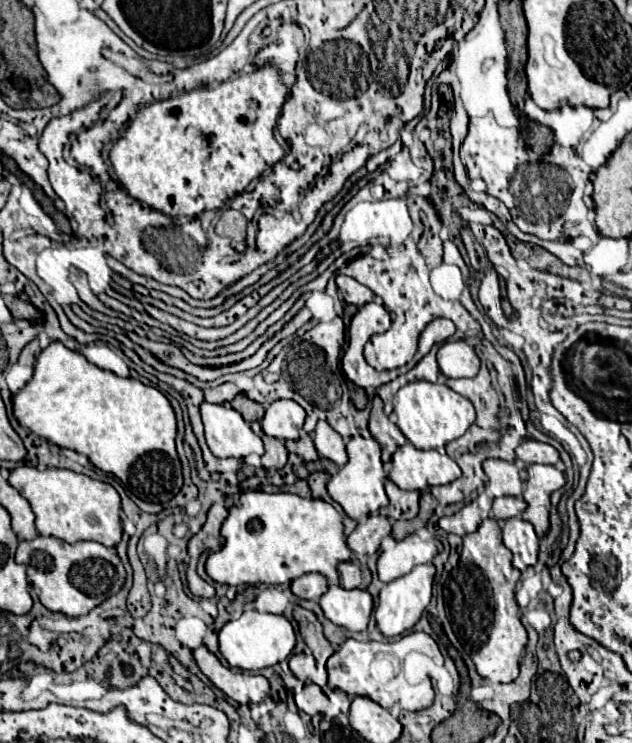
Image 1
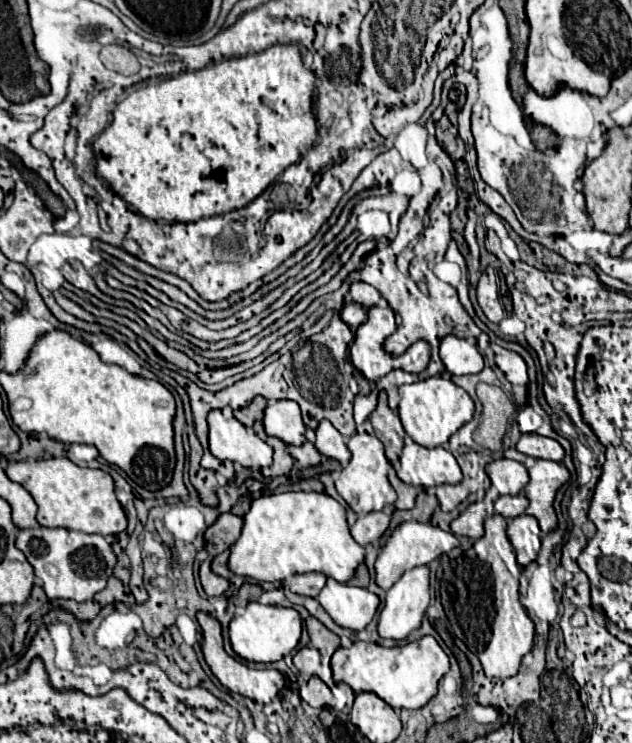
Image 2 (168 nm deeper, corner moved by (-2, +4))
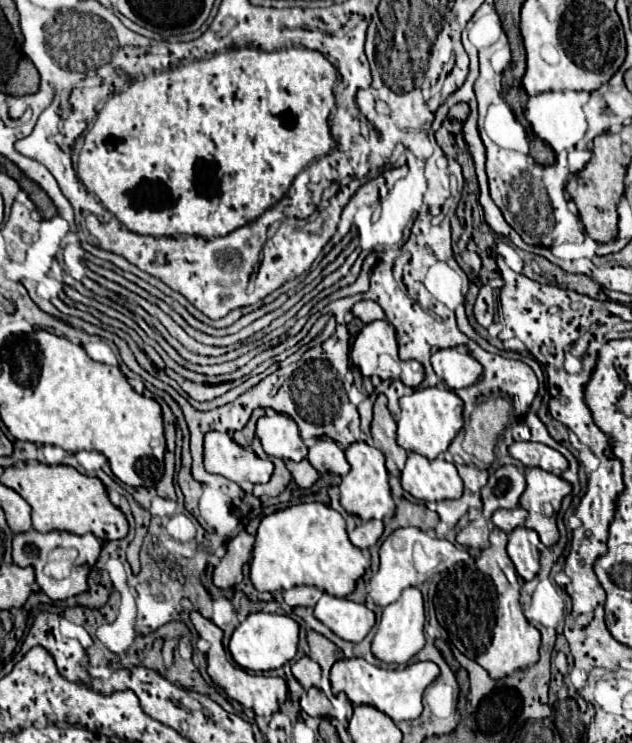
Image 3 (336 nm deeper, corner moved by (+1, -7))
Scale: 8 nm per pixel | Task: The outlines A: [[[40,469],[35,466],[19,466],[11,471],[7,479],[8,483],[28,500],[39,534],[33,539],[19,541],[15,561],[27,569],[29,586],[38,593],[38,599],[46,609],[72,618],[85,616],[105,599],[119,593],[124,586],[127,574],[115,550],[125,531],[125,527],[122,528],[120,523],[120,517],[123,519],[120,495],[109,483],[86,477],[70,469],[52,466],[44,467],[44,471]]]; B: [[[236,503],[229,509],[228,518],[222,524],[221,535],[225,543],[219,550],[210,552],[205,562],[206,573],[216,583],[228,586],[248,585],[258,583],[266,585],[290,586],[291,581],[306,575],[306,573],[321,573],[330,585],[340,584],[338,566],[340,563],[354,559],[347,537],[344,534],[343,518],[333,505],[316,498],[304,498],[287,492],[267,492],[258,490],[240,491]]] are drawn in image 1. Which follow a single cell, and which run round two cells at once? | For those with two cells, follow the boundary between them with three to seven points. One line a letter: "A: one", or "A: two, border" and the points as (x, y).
A: two, border (39, 534), (57, 536), (67, 541), (95, 540), (105, 546), (114, 548)
B: one

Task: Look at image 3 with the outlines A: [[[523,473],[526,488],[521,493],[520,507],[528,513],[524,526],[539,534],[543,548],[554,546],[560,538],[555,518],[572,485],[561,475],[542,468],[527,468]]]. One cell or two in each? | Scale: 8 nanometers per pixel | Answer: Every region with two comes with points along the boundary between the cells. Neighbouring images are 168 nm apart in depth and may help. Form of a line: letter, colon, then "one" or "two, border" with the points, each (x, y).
A: one

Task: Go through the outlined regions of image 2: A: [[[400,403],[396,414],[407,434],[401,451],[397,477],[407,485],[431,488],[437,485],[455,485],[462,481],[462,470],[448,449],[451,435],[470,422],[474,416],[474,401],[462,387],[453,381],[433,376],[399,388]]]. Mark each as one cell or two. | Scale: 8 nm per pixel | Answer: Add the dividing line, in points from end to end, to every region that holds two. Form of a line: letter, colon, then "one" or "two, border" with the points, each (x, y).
A: two, border (407, 436), (409, 435), (423, 446), (444, 445), (447, 447)

